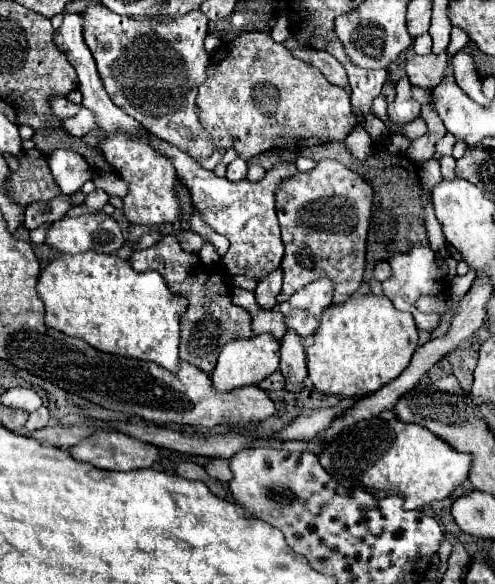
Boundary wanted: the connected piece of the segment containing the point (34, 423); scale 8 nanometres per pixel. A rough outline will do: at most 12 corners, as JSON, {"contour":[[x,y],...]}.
{"contour":[[41,406],[29,414],[27,432],[35,432],[49,424],[49,410]]}

